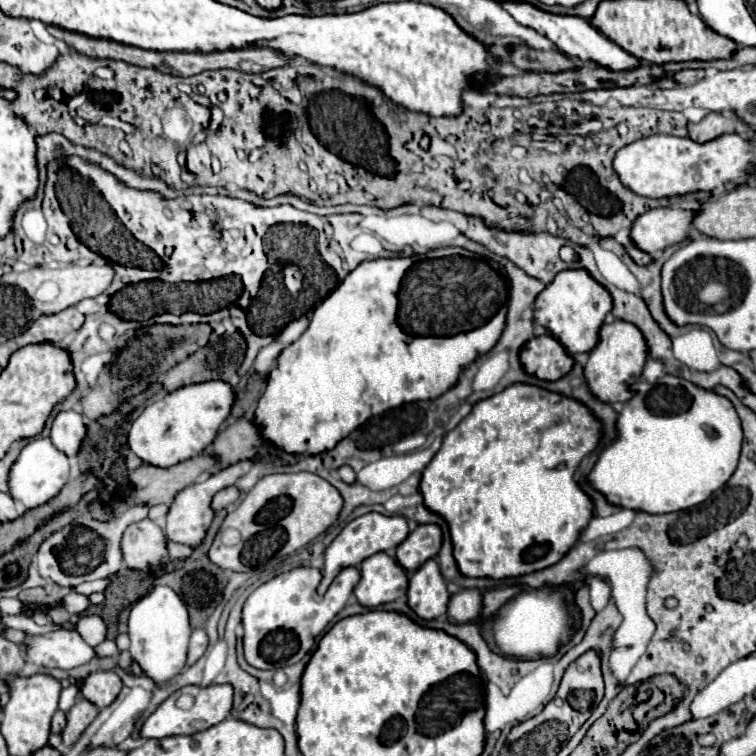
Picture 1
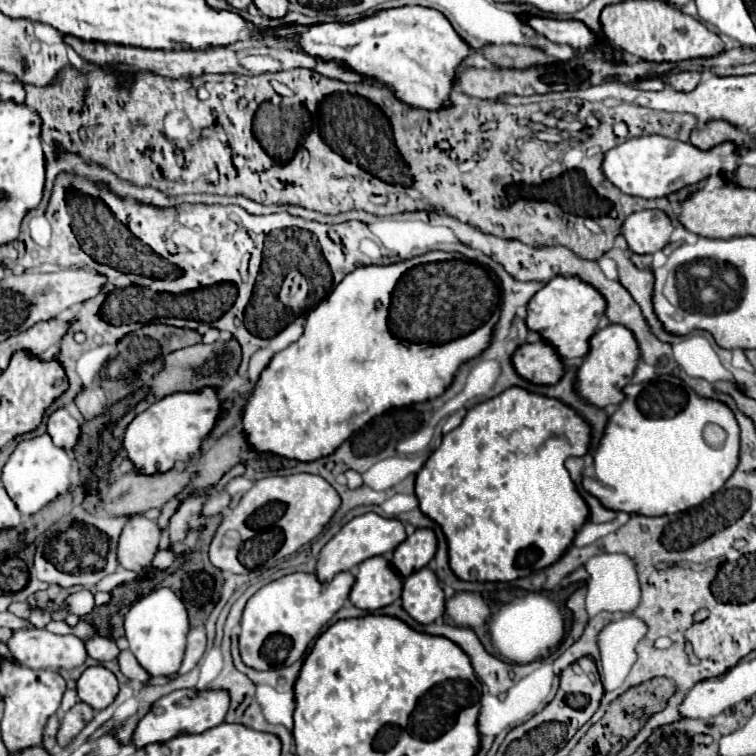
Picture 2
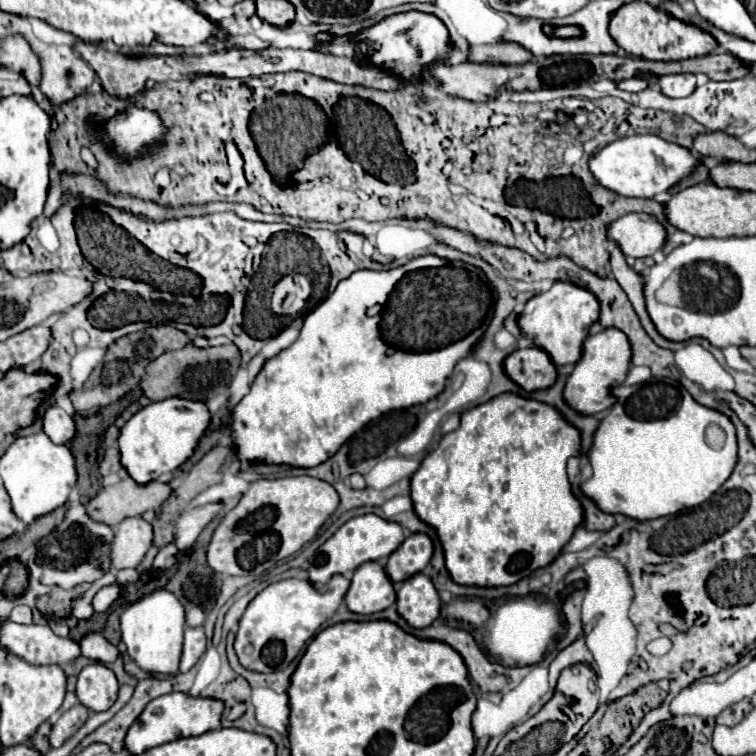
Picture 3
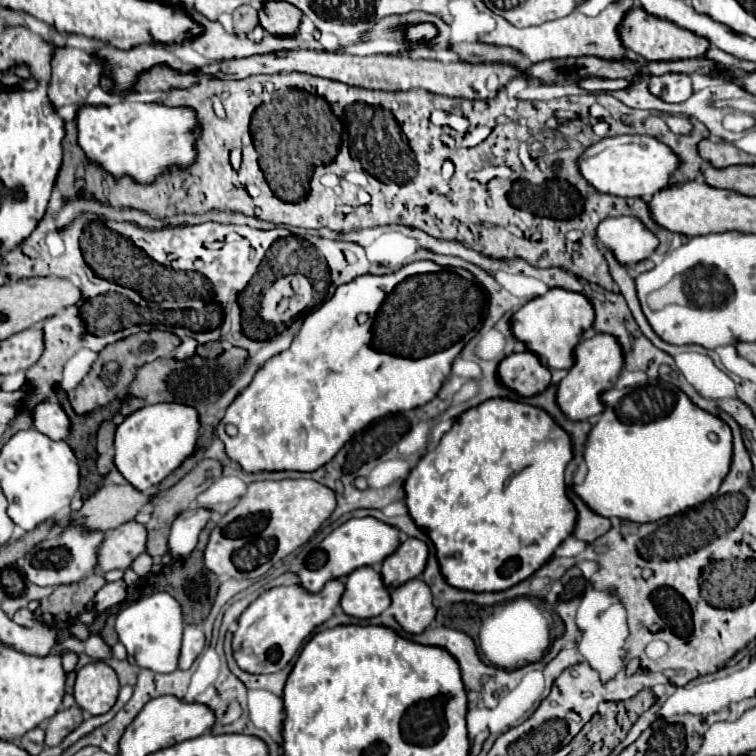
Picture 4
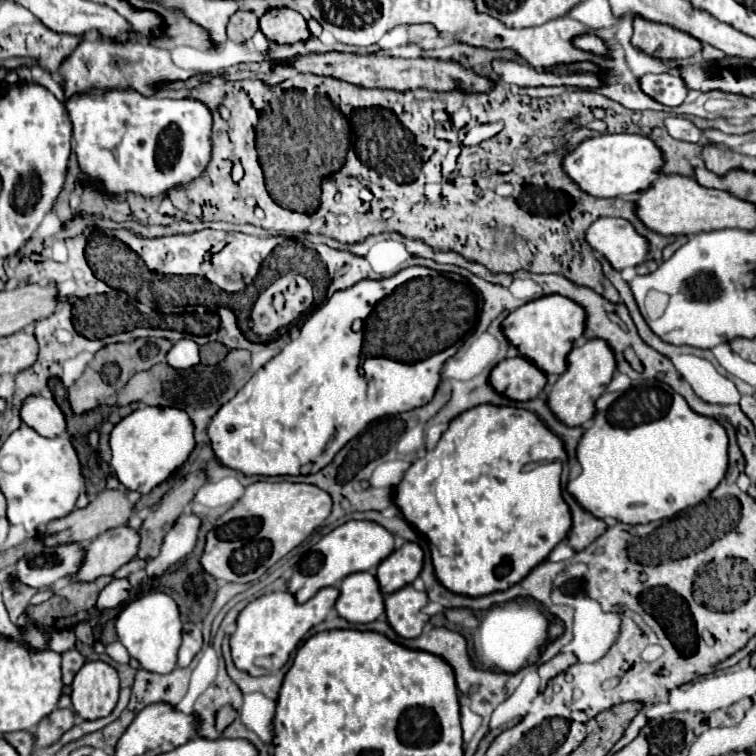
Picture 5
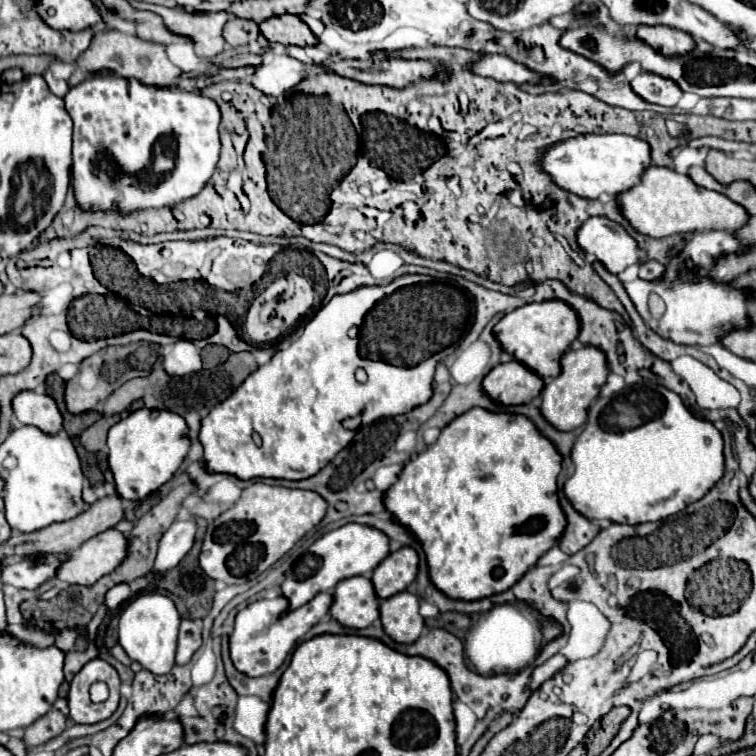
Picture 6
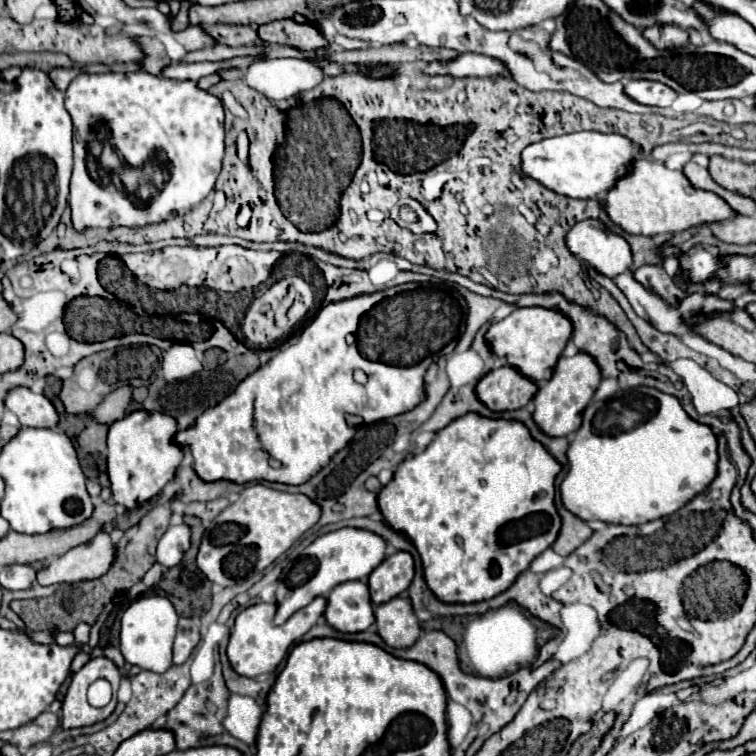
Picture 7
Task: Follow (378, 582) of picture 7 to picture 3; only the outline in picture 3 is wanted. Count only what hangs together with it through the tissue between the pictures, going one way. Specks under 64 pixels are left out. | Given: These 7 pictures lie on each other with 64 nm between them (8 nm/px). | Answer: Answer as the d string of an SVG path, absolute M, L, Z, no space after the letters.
M416 532L412 536L408 536L400 544L400 548L396 548L396 552L390 554L390 558L386 562L386 572L394 582L408 580L410 576L414 576L416 572L422 572L426 568L426 564L432 558L432 552L434 552L434 544L432 544L430 536Z

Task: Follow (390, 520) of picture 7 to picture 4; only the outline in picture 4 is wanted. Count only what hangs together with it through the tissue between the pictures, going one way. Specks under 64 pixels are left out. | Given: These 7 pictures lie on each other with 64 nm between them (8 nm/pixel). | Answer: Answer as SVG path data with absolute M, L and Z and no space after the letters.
M492 398L492 400L486 400L484 404L478 404L476 408L470 408L468 412L458 416L452 430L448 430L442 436L436 450L426 452L426 456L420 458L420 462L410 472L410 476L404 484L406 504L408 504L408 510L410 510L410 516L414 518L414 522L420 528L424 528L428 532L430 540L434 542L442 574L444 574L444 578L448 580L450 586L460 588L460 590L472 590L472 592L506 590L506 588L530 578L540 566L544 566L554 556L554 550L574 532L576 516L578 516L574 504L570 502L570 498L566 494L566 482L564 482L564 470L566 470L566 464L570 460L572 460L570 434L564 428L560 428L546 410L542 410L538 406L516 402L516 400L506 400L506 398Z

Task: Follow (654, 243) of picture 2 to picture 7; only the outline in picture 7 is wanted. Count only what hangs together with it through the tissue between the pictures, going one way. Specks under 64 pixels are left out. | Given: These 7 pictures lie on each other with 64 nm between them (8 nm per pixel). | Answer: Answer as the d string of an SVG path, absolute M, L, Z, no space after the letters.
M582 220L566 236L568 250L580 260L594 266L604 276L618 276L632 266L630 244L606 230L600 220Z

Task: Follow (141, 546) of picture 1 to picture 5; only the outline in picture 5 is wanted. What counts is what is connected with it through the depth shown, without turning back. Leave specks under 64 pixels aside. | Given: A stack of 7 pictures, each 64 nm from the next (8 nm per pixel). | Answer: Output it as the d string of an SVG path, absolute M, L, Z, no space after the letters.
M118 526L96 536L86 546L86 560L74 580L90 582L98 576L116 572L138 554L138 544L140 534L130 526Z

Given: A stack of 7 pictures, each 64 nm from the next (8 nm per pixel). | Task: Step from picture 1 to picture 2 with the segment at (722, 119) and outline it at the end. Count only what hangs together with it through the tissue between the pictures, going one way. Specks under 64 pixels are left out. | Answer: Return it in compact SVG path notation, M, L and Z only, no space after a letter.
M710 120L702 128L694 128L690 134L690 142L698 148L712 148L724 140L736 140L740 148L748 146L744 142L744 132L726 120Z

